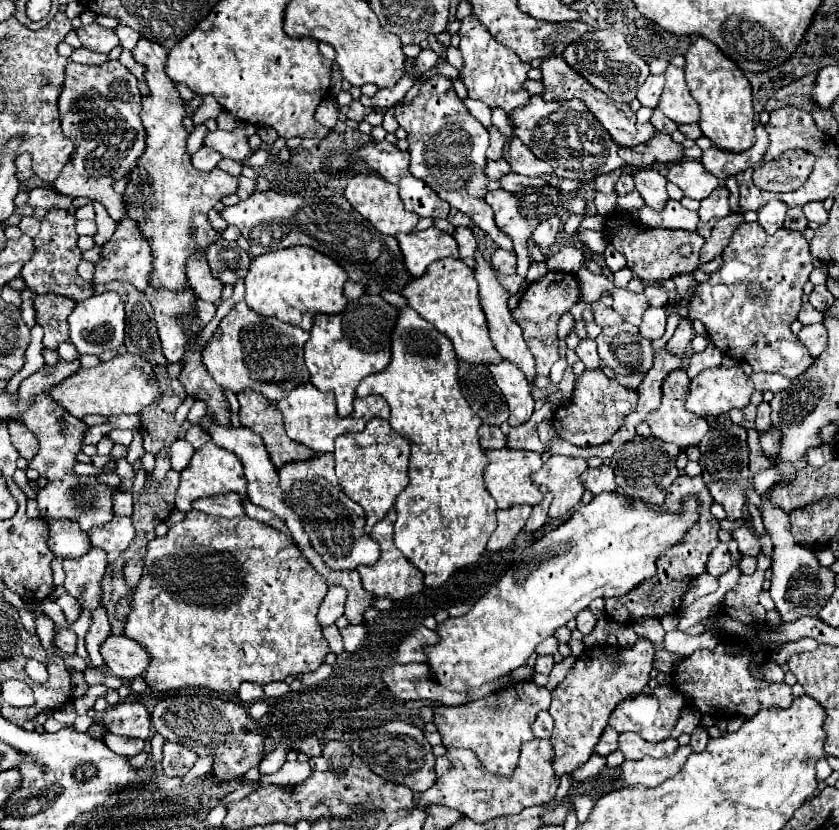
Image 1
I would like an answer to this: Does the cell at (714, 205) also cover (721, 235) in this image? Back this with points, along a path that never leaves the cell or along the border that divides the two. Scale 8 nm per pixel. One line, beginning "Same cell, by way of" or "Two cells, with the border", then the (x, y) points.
Two cells, with the border (705, 240), (709, 239), (712, 229), (716, 226), (716, 223), (720, 219), (727, 217), (731, 213)

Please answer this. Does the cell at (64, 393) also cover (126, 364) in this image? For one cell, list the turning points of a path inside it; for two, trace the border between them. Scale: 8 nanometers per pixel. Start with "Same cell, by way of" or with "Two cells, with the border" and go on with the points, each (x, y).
Same cell, by way of (99, 388)

